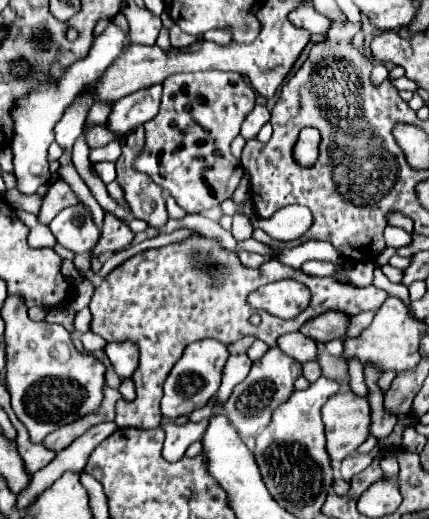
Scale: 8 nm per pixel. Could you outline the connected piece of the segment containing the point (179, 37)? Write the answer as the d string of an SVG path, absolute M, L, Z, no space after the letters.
M175 24L173 28L171 28L169 37L171 46L177 48L183 48L184 46L189 46L190 44L196 42L196 40L200 39L197 36L184 33L177 24Z

